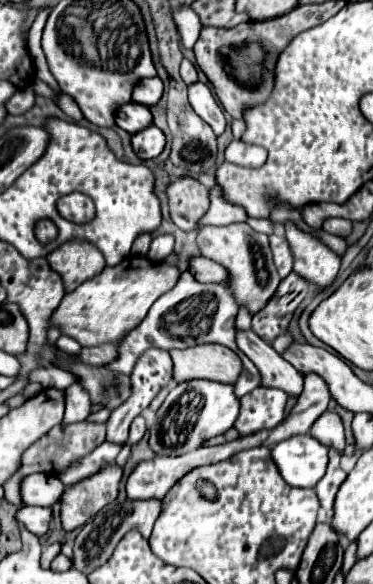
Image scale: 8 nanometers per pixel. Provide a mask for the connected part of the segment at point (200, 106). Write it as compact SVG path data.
M196 82L188 88L188 98L190 98L190 106L194 108L194 112L206 122L212 126L214 134L220 136L226 128L226 118L224 118L224 112L222 108L218 106L216 98L212 96L210 88L202 82Z

